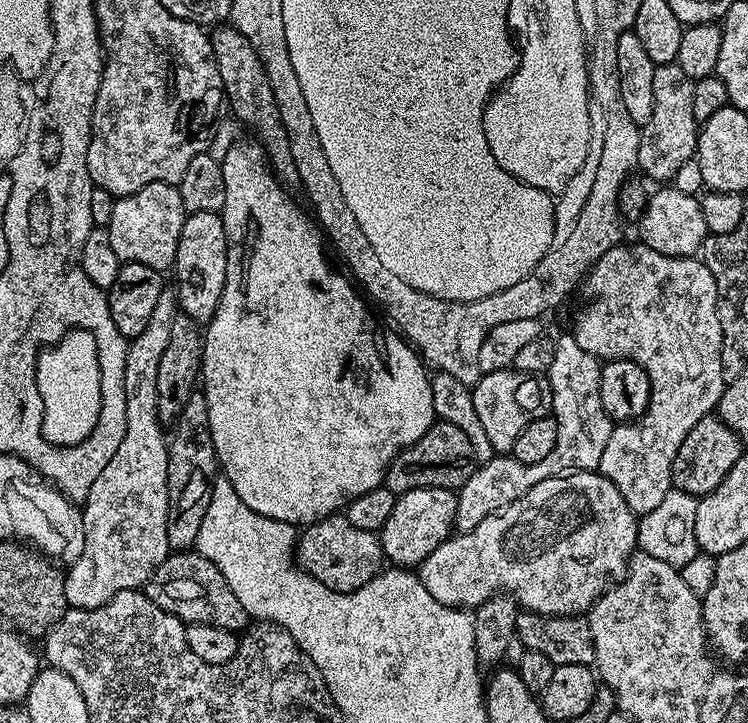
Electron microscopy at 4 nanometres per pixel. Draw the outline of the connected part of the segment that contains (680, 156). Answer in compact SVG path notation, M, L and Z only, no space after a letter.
M657 64L654 70L654 114L640 130L637 169L656 182L675 181L682 162L693 159L700 124L694 118L694 82L675 64Z

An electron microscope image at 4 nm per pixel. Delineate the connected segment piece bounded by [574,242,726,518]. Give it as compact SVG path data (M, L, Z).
M634 242L615 244L583 277L584 296L588 301L576 320L574 335L578 346L601 361L633 360L646 370L650 378L650 402L648 408L635 422L620 422L613 427L610 442L602 450L599 473L622 494L626 506L637 517L659 506L672 486L672 463L678 446L704 416L717 411L726 383L722 374L722 326L718 322L718 286L714 286L714 274L703 259L667 257L656 250Z

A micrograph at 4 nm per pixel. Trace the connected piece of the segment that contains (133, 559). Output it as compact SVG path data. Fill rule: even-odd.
M165 290L154 305L150 322L142 334L128 340L124 389L126 390L126 435L114 458L106 462L102 474L90 486L90 494L82 505L84 514L84 545L82 554L67 569L64 585L66 598L73 608L97 608L110 602L122 590L139 589L147 584L154 569L170 554L168 547L168 442L165 425L158 418L158 362L170 343L170 329L178 314L175 291Z

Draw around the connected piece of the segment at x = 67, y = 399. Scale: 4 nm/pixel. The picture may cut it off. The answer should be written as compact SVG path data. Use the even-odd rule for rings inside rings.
M74 328L64 333L55 344L45 347L36 358L38 394L42 394L42 434L46 442L57 448L81 444L94 430L102 406L102 382L100 381L100 351L94 334L85 328Z

